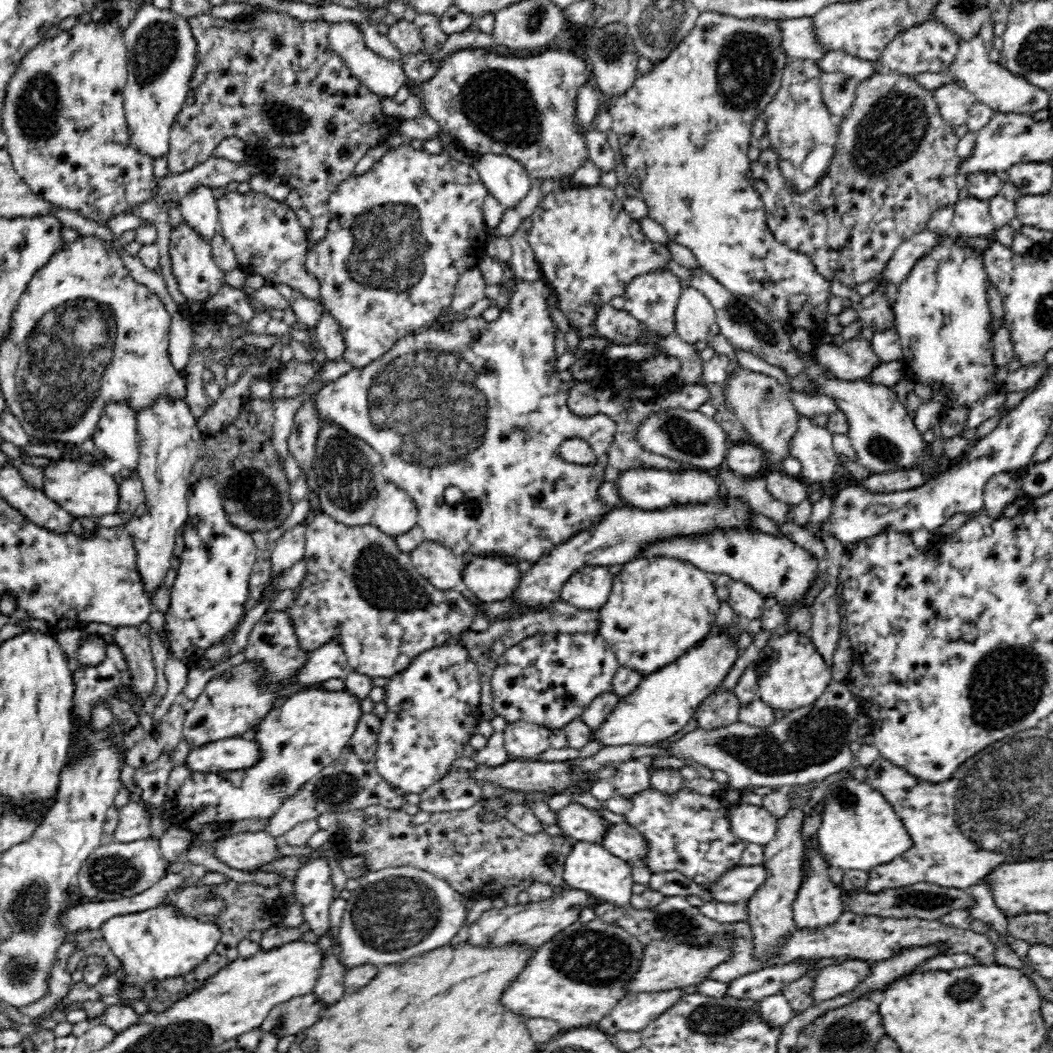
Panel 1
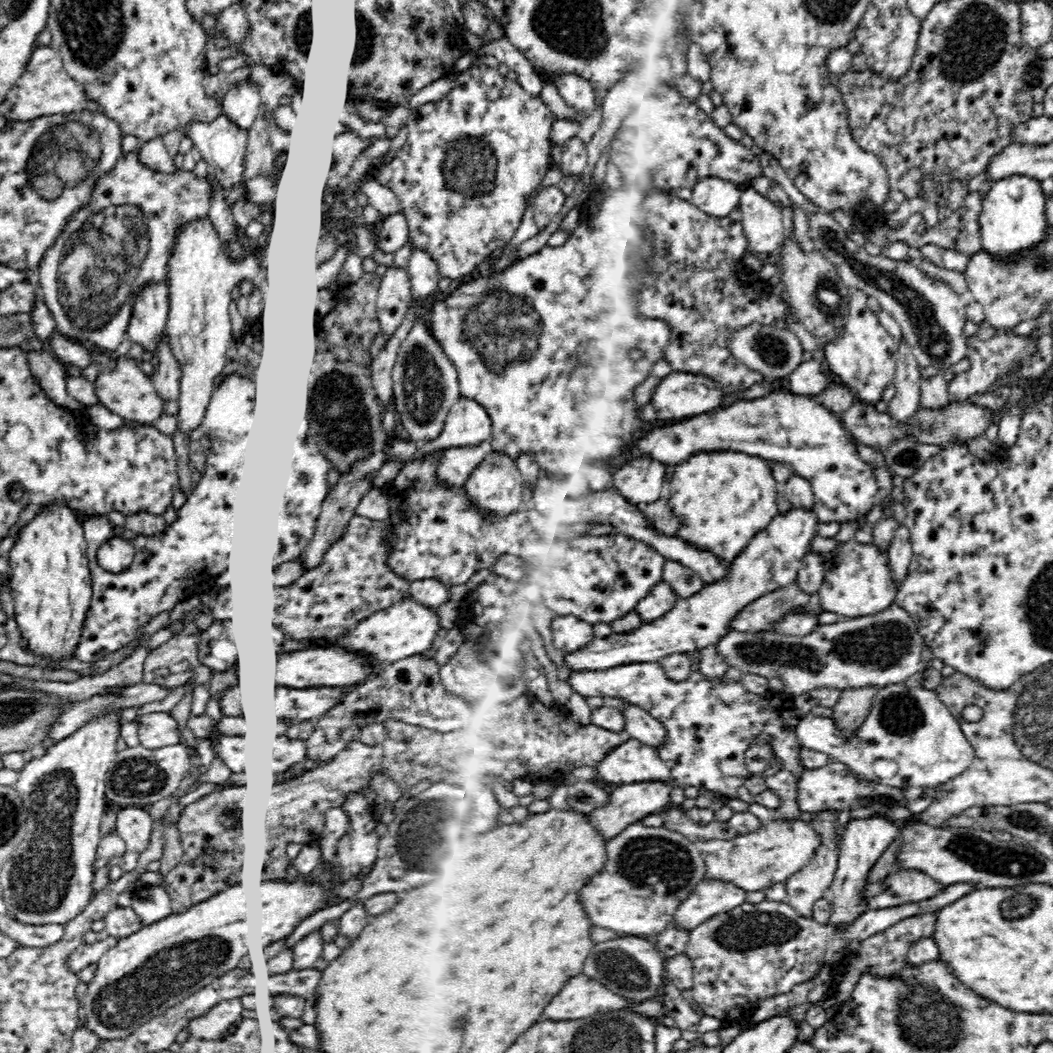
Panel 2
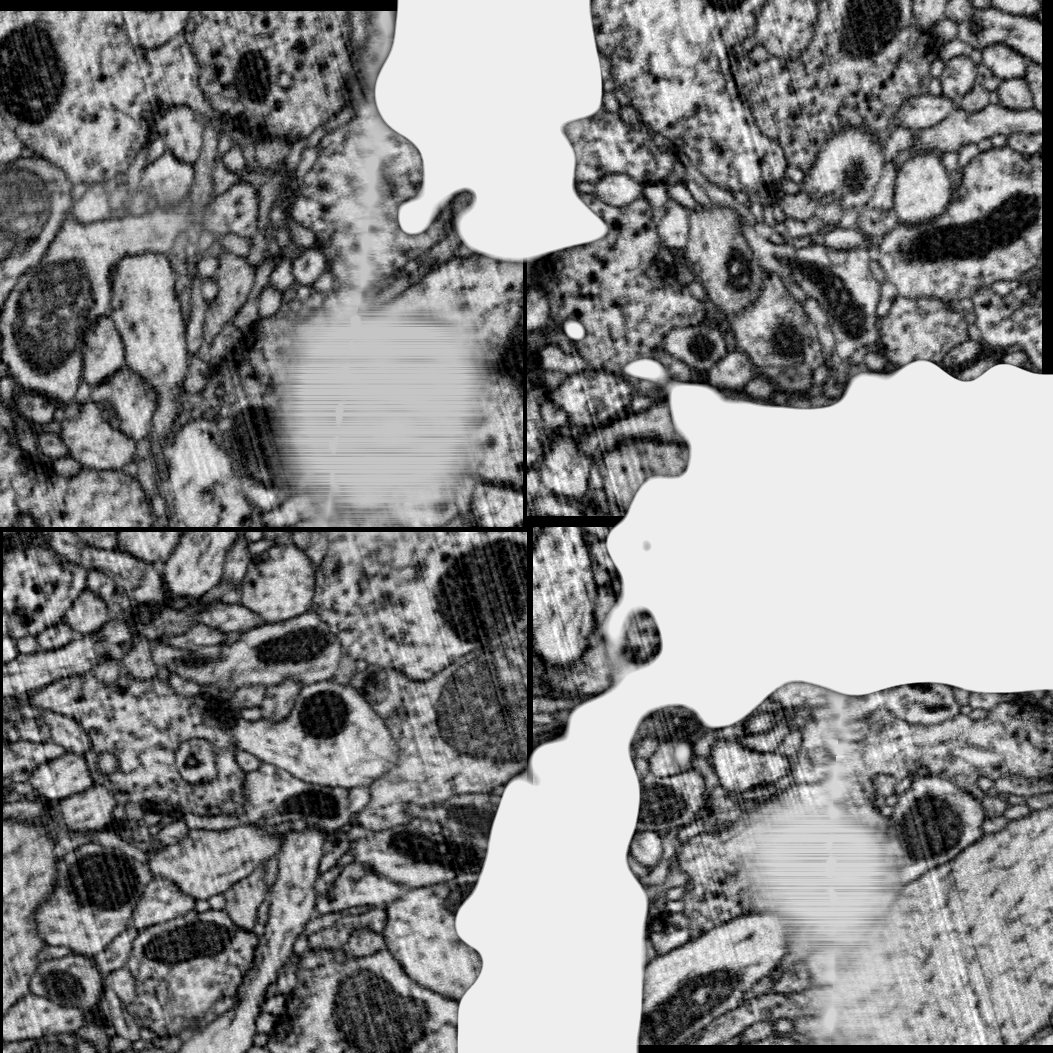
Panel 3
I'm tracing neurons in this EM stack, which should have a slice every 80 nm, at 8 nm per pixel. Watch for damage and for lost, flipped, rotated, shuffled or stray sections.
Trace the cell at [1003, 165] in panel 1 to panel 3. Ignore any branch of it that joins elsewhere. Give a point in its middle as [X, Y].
[988, 26]

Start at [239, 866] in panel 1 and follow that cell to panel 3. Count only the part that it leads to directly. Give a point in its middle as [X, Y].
[739, 772]

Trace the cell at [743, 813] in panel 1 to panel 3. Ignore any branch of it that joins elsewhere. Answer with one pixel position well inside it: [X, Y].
[334, 738]

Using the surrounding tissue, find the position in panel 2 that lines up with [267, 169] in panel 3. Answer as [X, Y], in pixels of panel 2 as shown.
[360, 133]

